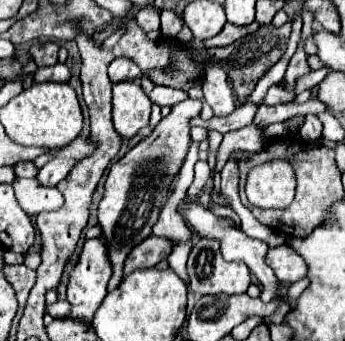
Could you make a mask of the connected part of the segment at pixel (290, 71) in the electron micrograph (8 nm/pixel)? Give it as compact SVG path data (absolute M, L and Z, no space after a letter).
M305 41L299 43L295 55L291 57L289 65L287 65L287 71L285 71L285 77L281 81L281 87L289 93L295 93L295 87L297 87L297 79L311 73L311 67L307 63L307 53L305 53Z

